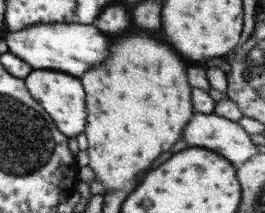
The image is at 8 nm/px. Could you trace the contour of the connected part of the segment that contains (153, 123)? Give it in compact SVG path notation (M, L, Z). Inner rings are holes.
M131 31L131 33L125 33L121 37L113 37L111 39L111 47L109 47L109 59L105 59L105 63L89 69L83 77L81 77L81 83L85 87L85 93L87 93L87 125L85 125L85 135L89 139L89 169L95 172L96 179L105 183L107 191L119 191L123 189L125 183L131 183L135 181L135 175L145 171L161 153L169 151L173 143L177 143L181 139L181 131L183 127L187 125L187 121L193 117L193 105L191 105L191 87L187 83L187 65L185 61L165 43L161 43L159 39L155 39L151 33L143 33L143 31Z

